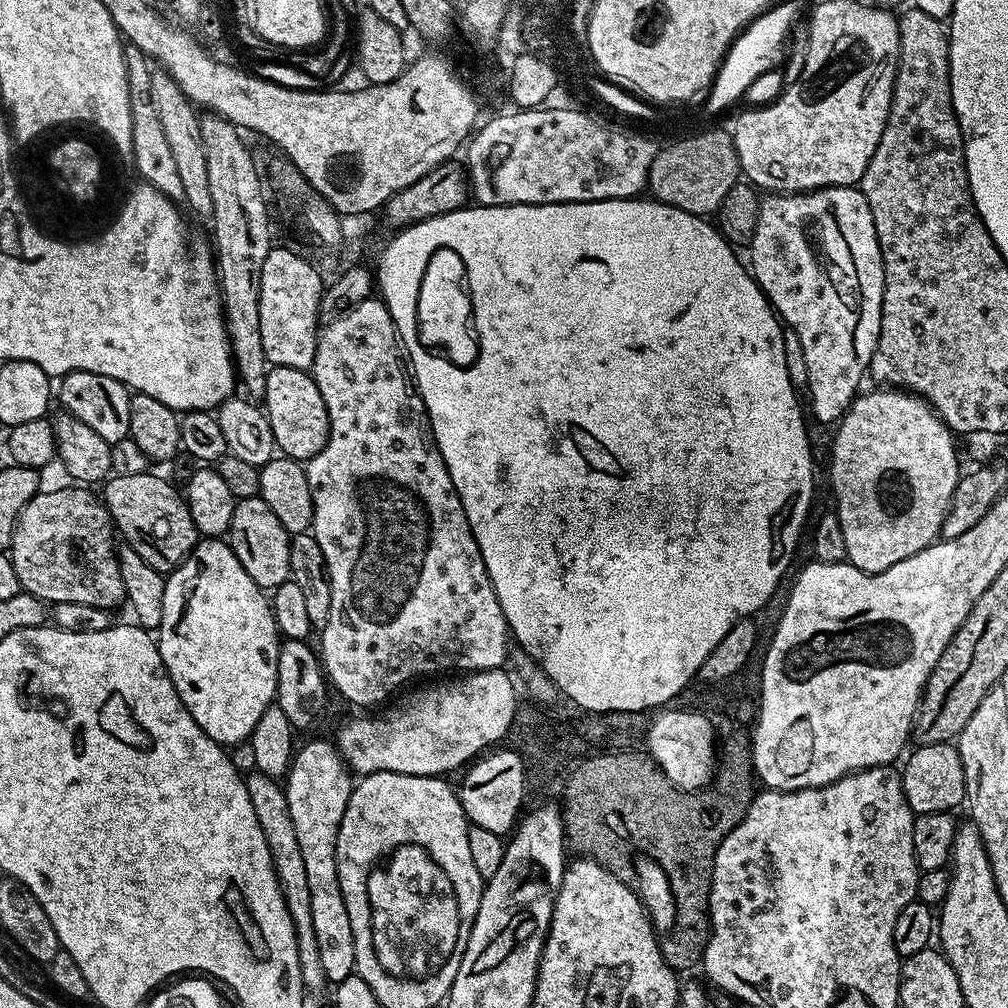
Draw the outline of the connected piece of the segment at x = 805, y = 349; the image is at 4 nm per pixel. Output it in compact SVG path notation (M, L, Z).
M849 186L846 188L818 188L814 192L789 192L787 194L768 194L760 201L758 210L758 226L754 226L754 238L750 245L752 251L752 264L750 271L756 277L756 283L768 297L769 304L772 305L777 316L787 327L798 334L798 342L802 342L802 354L804 355L804 365L808 375L806 385L806 396L809 400L809 407L812 409L813 419L826 424L837 423L848 411L852 401L856 399L861 391L860 383L868 372L868 363L872 360L872 355L878 342L880 333L880 319L882 318L882 294L884 293L884 267L880 257L880 243L874 230L874 218L870 214L870 206L866 198L860 192L859 187Z

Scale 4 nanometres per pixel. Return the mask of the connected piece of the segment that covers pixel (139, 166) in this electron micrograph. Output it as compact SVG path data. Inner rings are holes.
M124 44L124 61L126 62L126 82L128 83L128 93L130 94L130 114L132 115L132 163L141 181L147 182L152 187L157 188L163 196L168 196L173 202L179 201L183 197L181 176L178 174L177 165L174 162L170 145L166 142L165 131L158 120L158 113L154 110L154 103L151 101L151 74L154 71L150 65L149 57L145 56L138 46Z

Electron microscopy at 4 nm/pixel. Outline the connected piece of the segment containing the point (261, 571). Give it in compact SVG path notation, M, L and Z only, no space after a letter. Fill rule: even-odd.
M259 496L236 501L234 518L230 522L226 533L238 562L254 578L254 582L260 588L271 590L277 588L283 580L290 576L290 546L288 545L290 534L278 522L274 510L266 506L266 502Z

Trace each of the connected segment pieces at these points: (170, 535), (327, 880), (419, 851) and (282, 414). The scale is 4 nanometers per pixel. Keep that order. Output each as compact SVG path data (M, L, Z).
M151 471L142 474L113 475L103 485L102 503L112 517L115 531L124 535L123 543L142 558L150 562L154 570L170 574L192 553L198 543L194 518L190 518L188 501L176 493L176 488Z
M331 739L312 740L309 744L303 744L299 745L292 757L292 766L286 777L286 793L290 817L293 818L299 849L302 850L303 865L306 866L314 933L318 950L321 951L322 967L327 983L335 986L356 970L354 931L350 926L350 914L346 914L335 856L339 823L350 802L354 776Z
M412 844L398 845L384 860L384 864L381 872L374 873L372 884L369 885L372 889L373 908L375 908L375 916L372 919L373 927L376 928L374 934L376 934L378 956L380 956L382 964L386 968L390 968L392 972L406 972L406 974L424 972L428 966L434 966L434 962L444 956L440 950L440 942L430 932L426 932L426 928L422 924L424 920L428 920L428 908L424 908L428 892L442 890L444 886L448 892L448 882L444 880L444 866L438 860L434 860L431 851L423 849L420 845Z
M269 367L267 369L266 392L262 407L264 413L268 416L270 430L274 430L274 442L277 449L283 455L288 456L292 460L307 462L314 458L314 454L318 454L318 450L322 450L322 446L326 446L328 435L330 434L326 402L322 402L322 394L318 390L316 379L305 369Z

